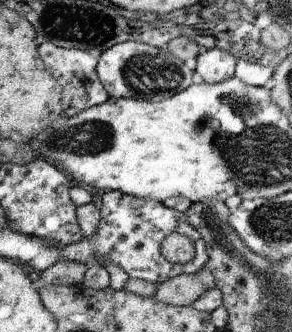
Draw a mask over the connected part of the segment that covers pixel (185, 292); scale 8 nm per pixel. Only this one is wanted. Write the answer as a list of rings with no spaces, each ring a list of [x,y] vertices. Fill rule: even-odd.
[[[199,270],[190,275],[179,275],[158,284],[154,296],[166,305],[186,307],[197,300],[206,290],[216,287],[216,280],[211,274]]]

